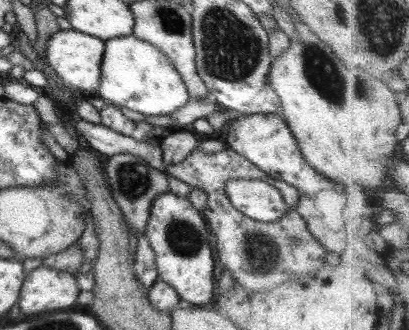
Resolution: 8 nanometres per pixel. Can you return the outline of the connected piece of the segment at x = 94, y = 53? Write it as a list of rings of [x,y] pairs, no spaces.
[[[72,29],[59,30],[46,39],[45,61],[56,73],[58,79],[71,89],[96,91],[103,51],[104,42],[92,35],[85,35]]]

